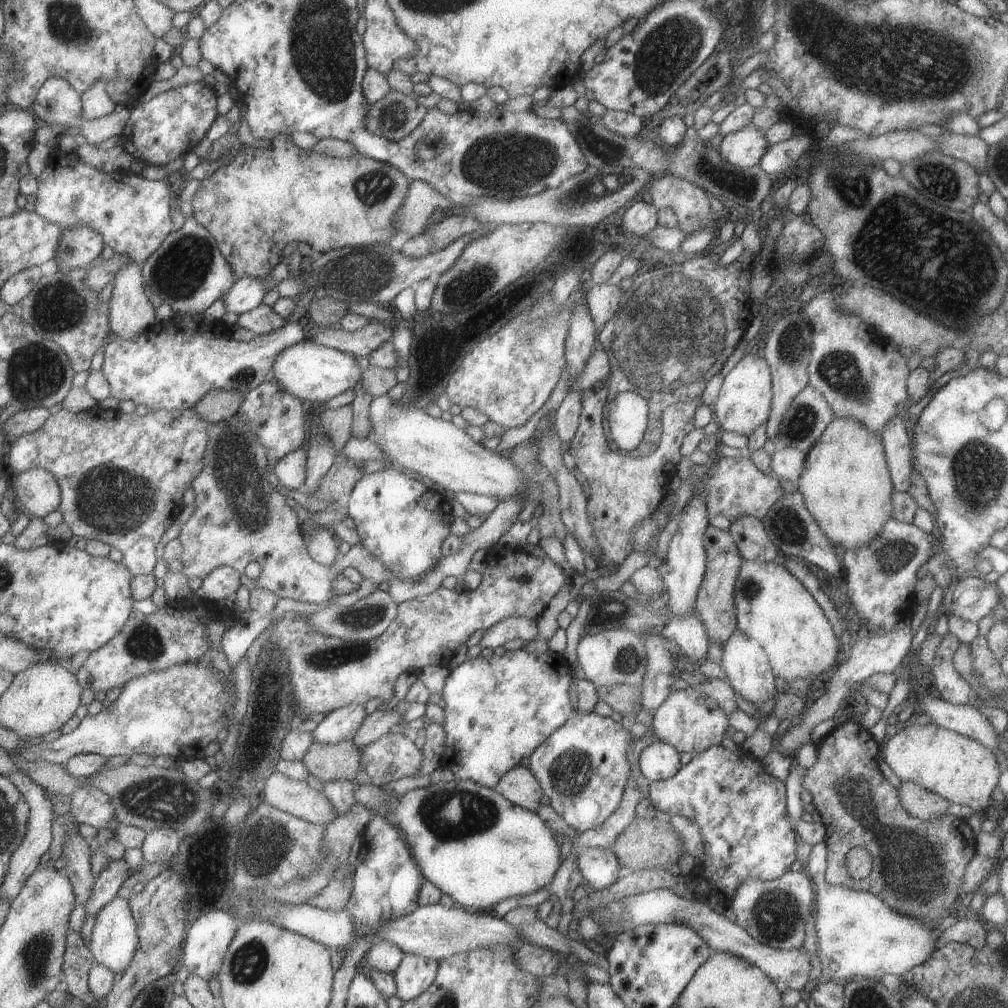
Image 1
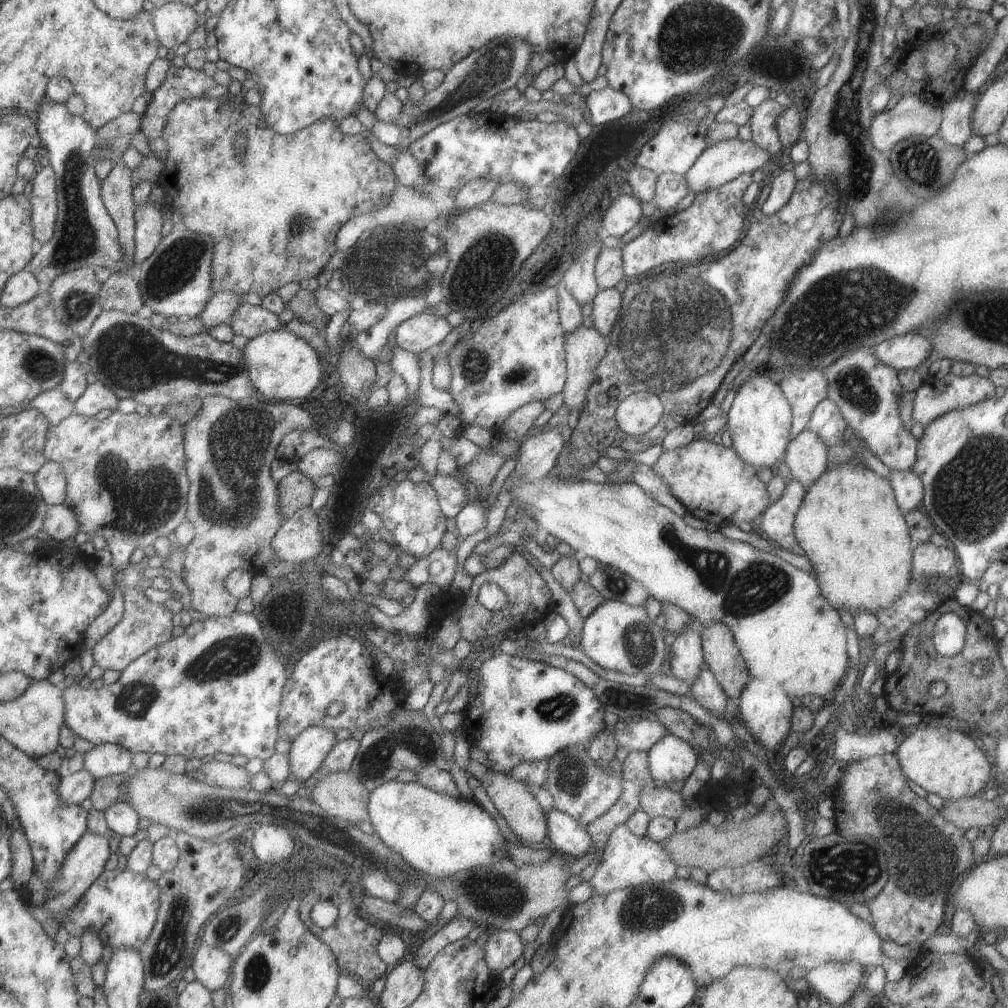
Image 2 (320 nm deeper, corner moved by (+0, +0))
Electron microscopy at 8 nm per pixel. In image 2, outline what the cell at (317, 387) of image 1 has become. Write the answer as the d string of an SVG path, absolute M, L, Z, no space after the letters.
M286 328L264 332L249 339L242 350L244 373L250 379L258 397L262 400L301 400L320 382L321 364L315 351L303 339L291 334Z

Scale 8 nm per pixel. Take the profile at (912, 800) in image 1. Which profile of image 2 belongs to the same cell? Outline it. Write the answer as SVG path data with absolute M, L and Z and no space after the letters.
M975 795L949 799L938 812L946 821L962 831L968 828L983 831L987 825L993 824L999 818L999 807L997 800L988 801L980 795Z

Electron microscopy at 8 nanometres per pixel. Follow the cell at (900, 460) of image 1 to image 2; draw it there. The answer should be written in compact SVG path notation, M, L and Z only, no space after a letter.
M890 470L890 485L894 499L903 515L921 507L924 488L918 476L911 471Z

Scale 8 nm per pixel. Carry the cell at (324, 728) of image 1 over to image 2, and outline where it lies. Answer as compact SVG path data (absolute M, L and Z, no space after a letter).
M309 727L300 732L291 742L287 756L291 778L299 782L309 778L319 768L322 758L336 743L334 731L325 727Z

